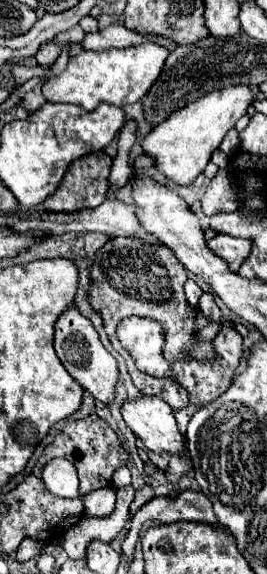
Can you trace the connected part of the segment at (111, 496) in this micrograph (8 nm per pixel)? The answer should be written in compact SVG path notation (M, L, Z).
M109 486L109 488L93 490L91 494L87 494L87 498L83 498L83 502L85 502L83 516L97 516L97 518L109 516L115 506L115 488Z

